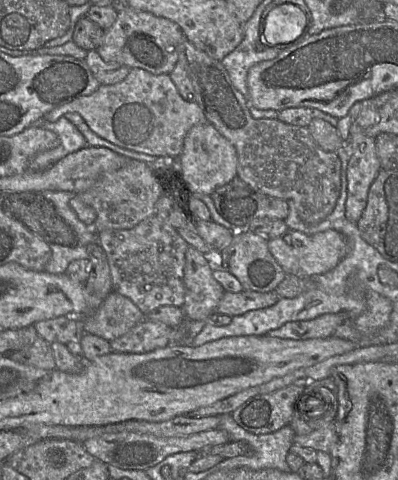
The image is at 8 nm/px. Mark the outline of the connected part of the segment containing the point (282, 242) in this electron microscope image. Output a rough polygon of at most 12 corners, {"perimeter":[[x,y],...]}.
{"perimeter":[[334,229],[268,239],[286,274],[311,278],[347,253]]}

